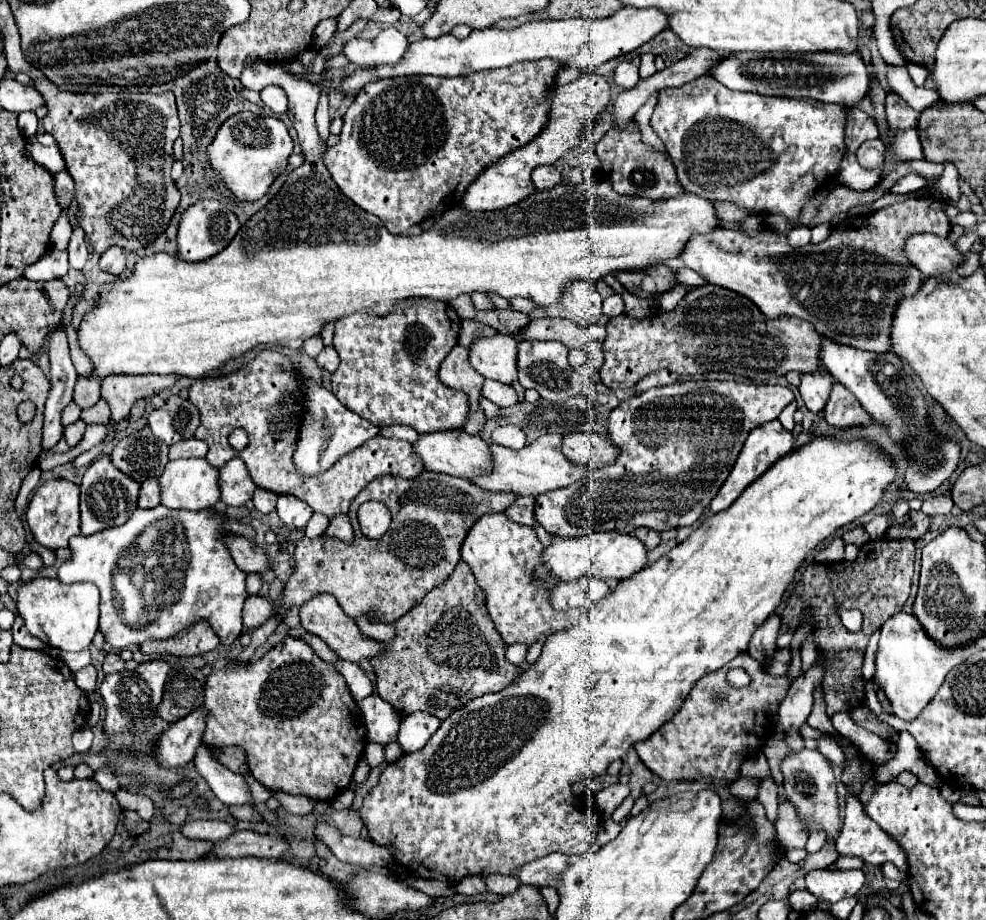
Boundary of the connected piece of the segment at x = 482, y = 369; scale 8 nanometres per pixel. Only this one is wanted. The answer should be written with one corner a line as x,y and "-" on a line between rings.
511,335
479,337
469,347
469,363
485,379
517,381
517,341

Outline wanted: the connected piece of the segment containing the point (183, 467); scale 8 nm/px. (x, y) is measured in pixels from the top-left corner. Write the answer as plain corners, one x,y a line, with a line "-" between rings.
179,459
169,461
165,471
159,477
161,485
161,505
169,509
187,509
187,511
201,511
211,509
221,499
219,489
219,471
211,467
205,459

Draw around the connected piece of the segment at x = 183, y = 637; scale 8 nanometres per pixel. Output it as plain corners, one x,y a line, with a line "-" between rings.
205,619
193,623
193,627
177,633
175,637
161,641
145,641
141,643
143,653
173,653
173,655
201,655
219,645
217,633
209,627

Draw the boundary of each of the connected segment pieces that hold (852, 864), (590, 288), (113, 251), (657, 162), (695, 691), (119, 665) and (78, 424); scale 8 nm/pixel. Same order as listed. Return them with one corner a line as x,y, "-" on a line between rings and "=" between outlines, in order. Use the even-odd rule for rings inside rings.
839,857
833,865
835,865
833,871
845,871
845,869
861,869
865,863
859,859
853,859
853,857
=
587,281
567,283
567,287
561,295
561,303
563,303
567,315
581,325
597,323
601,319
601,301
603,299
597,293
595,285
587,283
=
109,247
99,257
99,267
111,275
121,275
125,269
125,251
121,247
=
629,123
625,131
611,129
607,133
607,153
609,153
609,183
615,193
645,197
651,201
671,199
685,193
681,187
671,159
663,153
657,153
653,147
641,143
641,133
637,123
=
749,653
739,655
729,663
729,667
721,667
717,675
705,675
689,693
683,707
661,725
651,737
639,741
635,745
641,761
661,779
725,779
735,781
739,777
741,765
761,753
765,747
771,729
771,705
781,703
791,687
791,677
781,675
773,677
763,671
761,663
753,659
-
733,667
741,667
751,677
751,683
743,689
729,687
725,673
=
107,653
105,655
105,661
103,661
103,671
105,673
117,673
117,671
133,671
137,667
137,663
131,659
131,661
125,661
121,659
121,655
117,653
=
75,421
73,425
69,425
67,429
65,429
65,439
67,439
67,443
69,443
69,447
73,447
73,445
77,445
79,443
79,439
81,439
81,435
85,433
85,429
87,429
87,423
85,421

